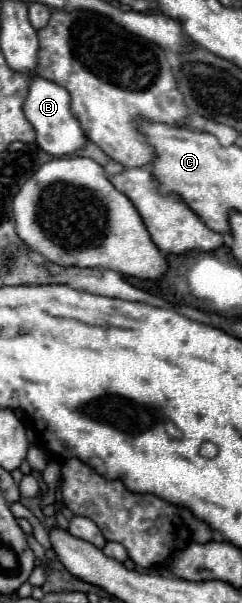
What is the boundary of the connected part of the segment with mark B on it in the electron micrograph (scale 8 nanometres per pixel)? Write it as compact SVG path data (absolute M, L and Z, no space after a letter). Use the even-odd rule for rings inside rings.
M33 78L29 84L29 96L25 100L25 116L37 132L37 146L51 156L67 156L81 150L87 144L87 136L79 126L79 118L71 114L71 96L63 86L49 82L45 78Z

